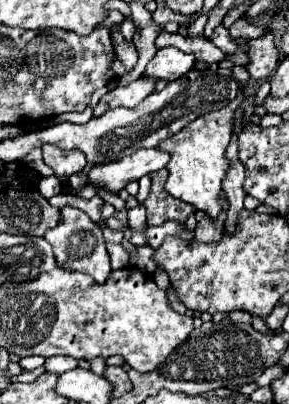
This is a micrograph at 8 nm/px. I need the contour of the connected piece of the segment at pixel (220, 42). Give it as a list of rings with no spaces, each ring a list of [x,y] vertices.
[[[217,26],[217,28],[215,28],[215,32],[213,32],[213,36],[211,36],[211,42],[213,42],[217,48],[221,48],[225,54],[235,52],[235,48],[237,48],[235,40],[231,40],[229,32],[227,32],[223,26]]]

